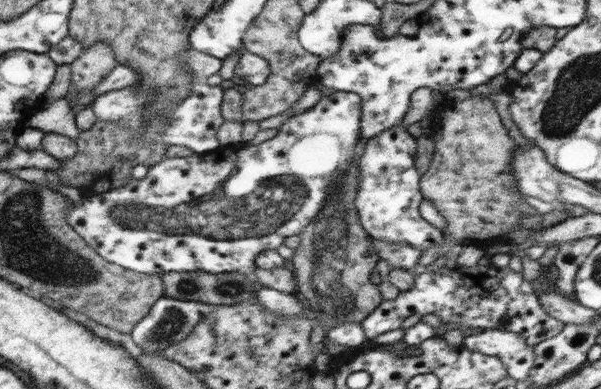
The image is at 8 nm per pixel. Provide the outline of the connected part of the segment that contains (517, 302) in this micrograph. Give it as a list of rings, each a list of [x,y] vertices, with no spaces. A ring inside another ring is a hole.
[[[456,264],[448,271],[428,270],[415,275],[411,290],[400,292],[393,300],[384,300],[360,325],[369,341],[384,332],[401,329],[401,323],[411,314],[435,314],[444,323],[460,324],[468,333],[487,328],[507,330],[520,334],[529,346],[535,346],[557,336],[565,325],[542,309],[538,297],[530,282],[525,281],[521,273],[511,272],[509,268],[499,269],[492,264],[464,268]],[[461,284],[465,287],[462,288]]]

